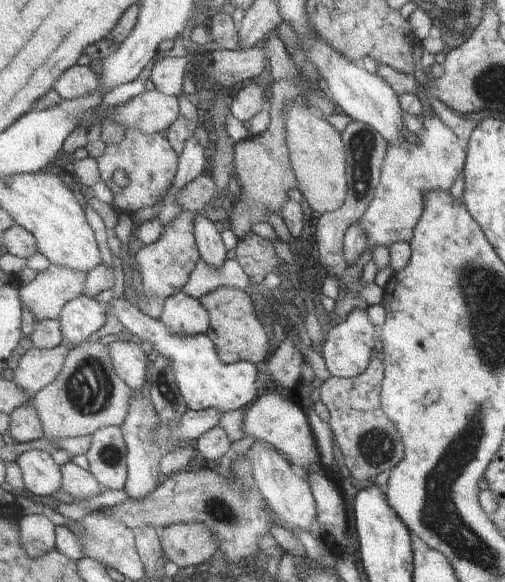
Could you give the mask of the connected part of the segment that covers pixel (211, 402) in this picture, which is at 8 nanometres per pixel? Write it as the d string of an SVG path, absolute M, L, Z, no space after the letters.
M112 298L106 304L108 305L104 308L109 309L126 331L136 335L142 343L150 344L159 355L170 357L178 386L190 409L197 411L220 409L228 412L240 409L258 398L256 389L258 368L255 364L250 361L225 363L207 332L195 335L175 333L161 318L143 313L138 307L126 303L122 298Z

